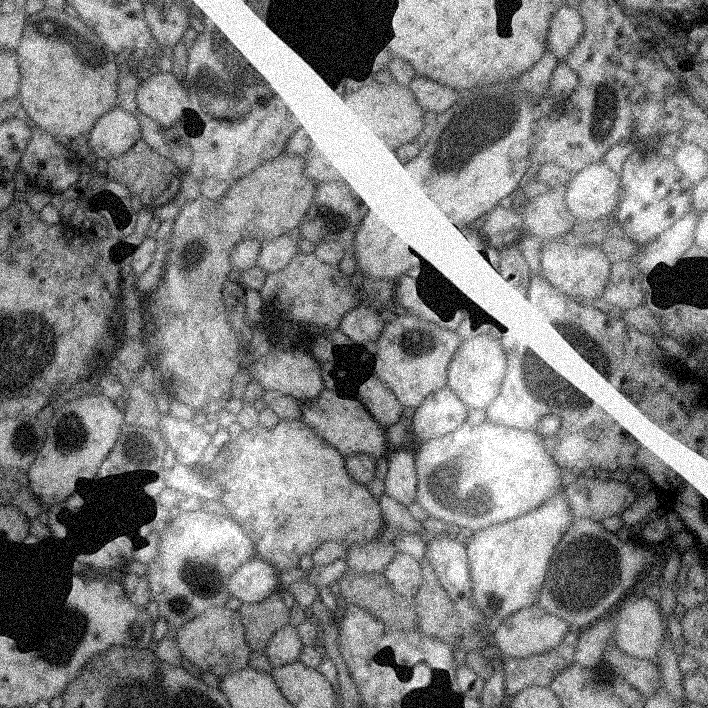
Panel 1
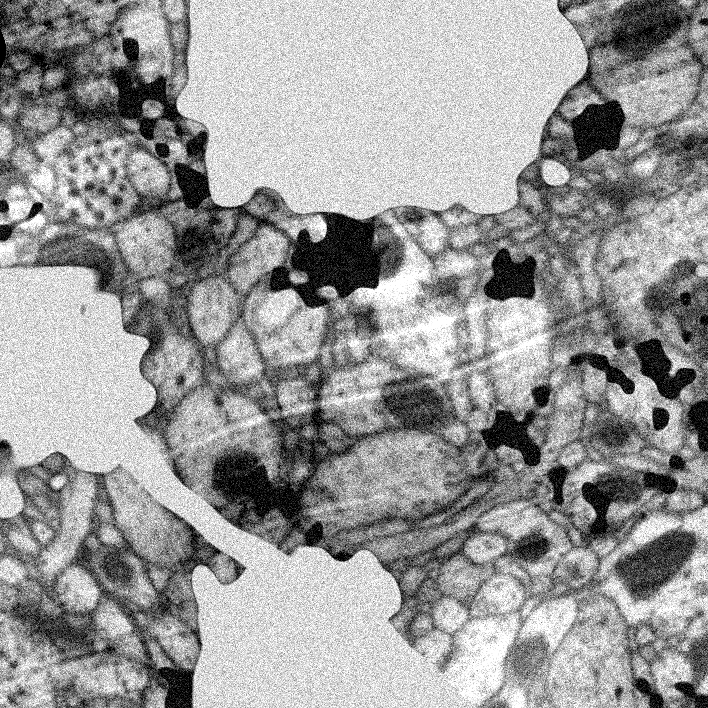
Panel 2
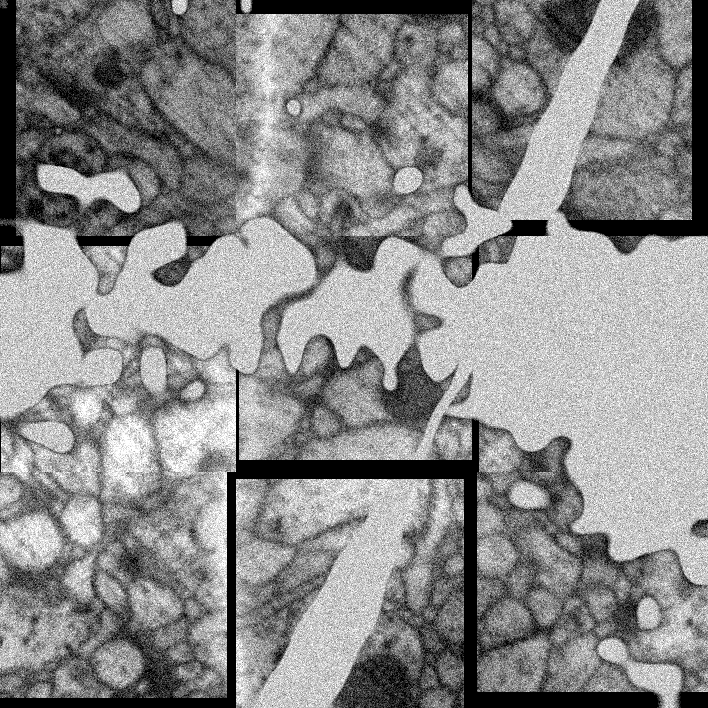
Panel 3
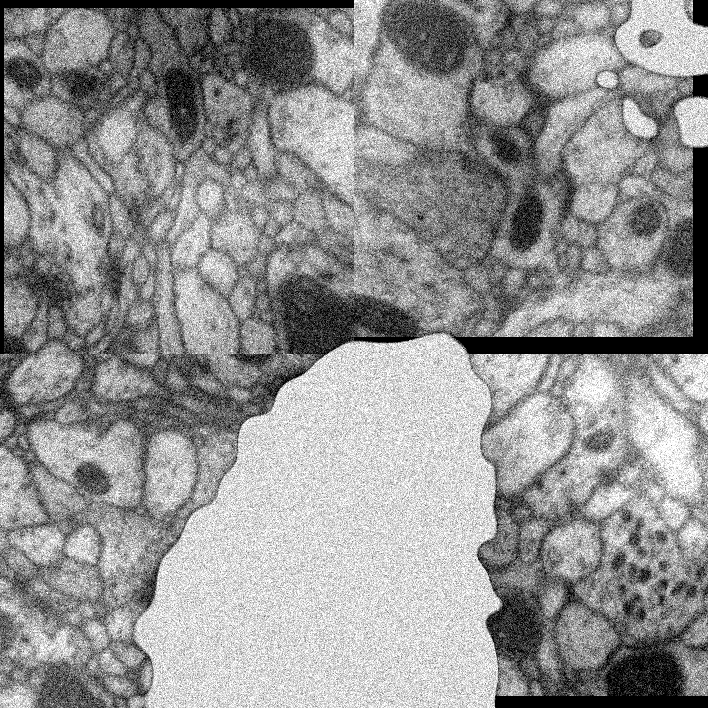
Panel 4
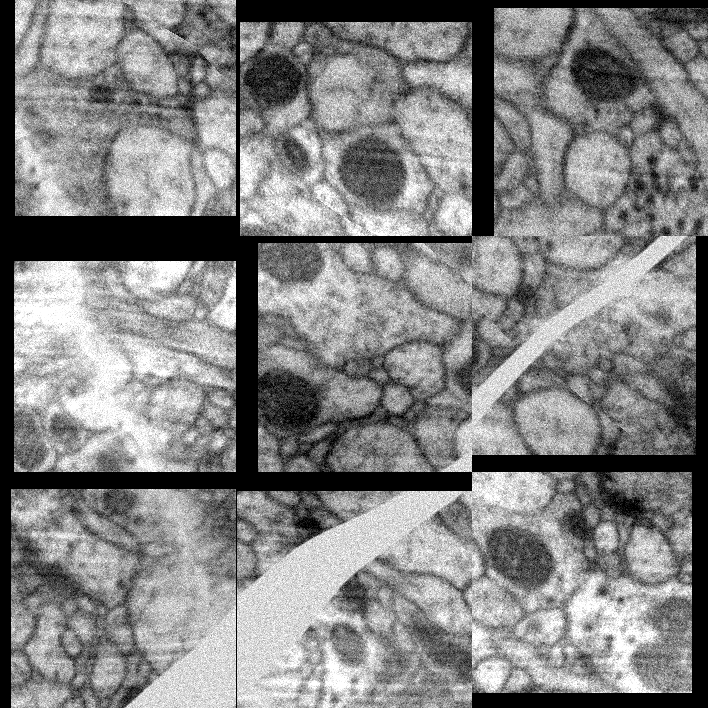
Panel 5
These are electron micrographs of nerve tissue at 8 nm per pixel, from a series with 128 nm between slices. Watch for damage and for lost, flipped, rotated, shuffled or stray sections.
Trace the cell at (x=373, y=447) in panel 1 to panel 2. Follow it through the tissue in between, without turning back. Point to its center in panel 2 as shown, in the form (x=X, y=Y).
(x=383, y=394)

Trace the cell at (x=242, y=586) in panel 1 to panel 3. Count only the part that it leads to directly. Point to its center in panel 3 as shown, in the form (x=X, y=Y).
(x=493, y=558)

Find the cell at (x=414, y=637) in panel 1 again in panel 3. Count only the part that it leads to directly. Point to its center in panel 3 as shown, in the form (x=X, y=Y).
(x=366, y=682)

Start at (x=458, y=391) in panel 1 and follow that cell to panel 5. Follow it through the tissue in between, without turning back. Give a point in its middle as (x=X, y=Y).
(x=494, y=266)

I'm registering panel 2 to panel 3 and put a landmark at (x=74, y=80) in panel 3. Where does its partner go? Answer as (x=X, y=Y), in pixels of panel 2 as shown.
(x=97, y=84)

